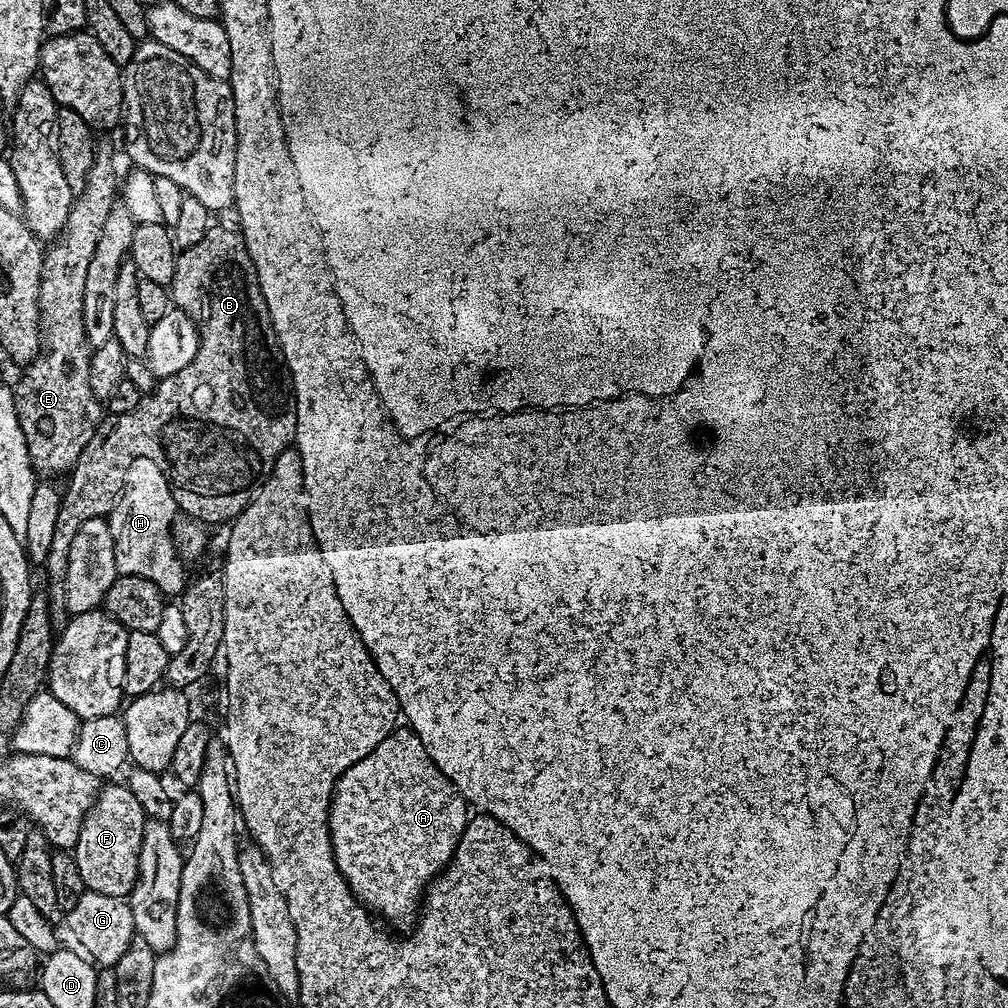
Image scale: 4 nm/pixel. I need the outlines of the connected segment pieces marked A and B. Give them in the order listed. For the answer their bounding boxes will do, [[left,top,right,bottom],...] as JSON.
[[328,726,464,920],[42,222,296,629]]

